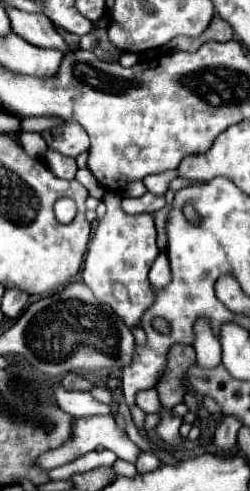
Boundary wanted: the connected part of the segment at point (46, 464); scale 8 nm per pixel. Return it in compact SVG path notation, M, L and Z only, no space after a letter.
M108 414L108 416L84 416L84 418L74 418L72 420L72 434L70 434L70 438L68 438L68 442L64 442L60 448L54 448L54 450L48 450L48 452L44 452L38 460L36 460L36 466L40 466L42 470L52 470L52 468L56 468L56 466L64 466L64 464L68 464L68 462L74 462L74 460L78 460L80 456L84 456L84 454L88 454L88 452L92 452L92 450L96 450L96 448L106 448L106 450L112 450L118 458L122 458L122 460L126 460L126 462L136 462L136 458L138 458L138 454L140 454L140 448L122 432L122 430L118 430L118 426L116 426L116 420L114 420L114 416L112 414Z

